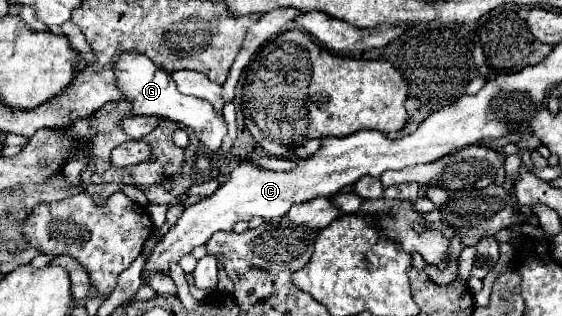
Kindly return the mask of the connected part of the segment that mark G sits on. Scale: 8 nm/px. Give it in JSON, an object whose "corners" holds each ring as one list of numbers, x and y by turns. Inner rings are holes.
{"corners":[[137,51,119,55,113,71,115,71,115,85,123,93,123,99,131,103,133,115,157,115,157,117,165,117,171,121,179,121,185,127,191,127,195,131,195,135,199,137,199,141,213,155,219,157,219,147,221,147,223,137,227,135,227,125,225,125,223,115,215,113,215,109,209,101,179,93,173,79,169,77,169,73,163,71,161,67,157,67,149,57,145,57,143,53,137,53]]}

